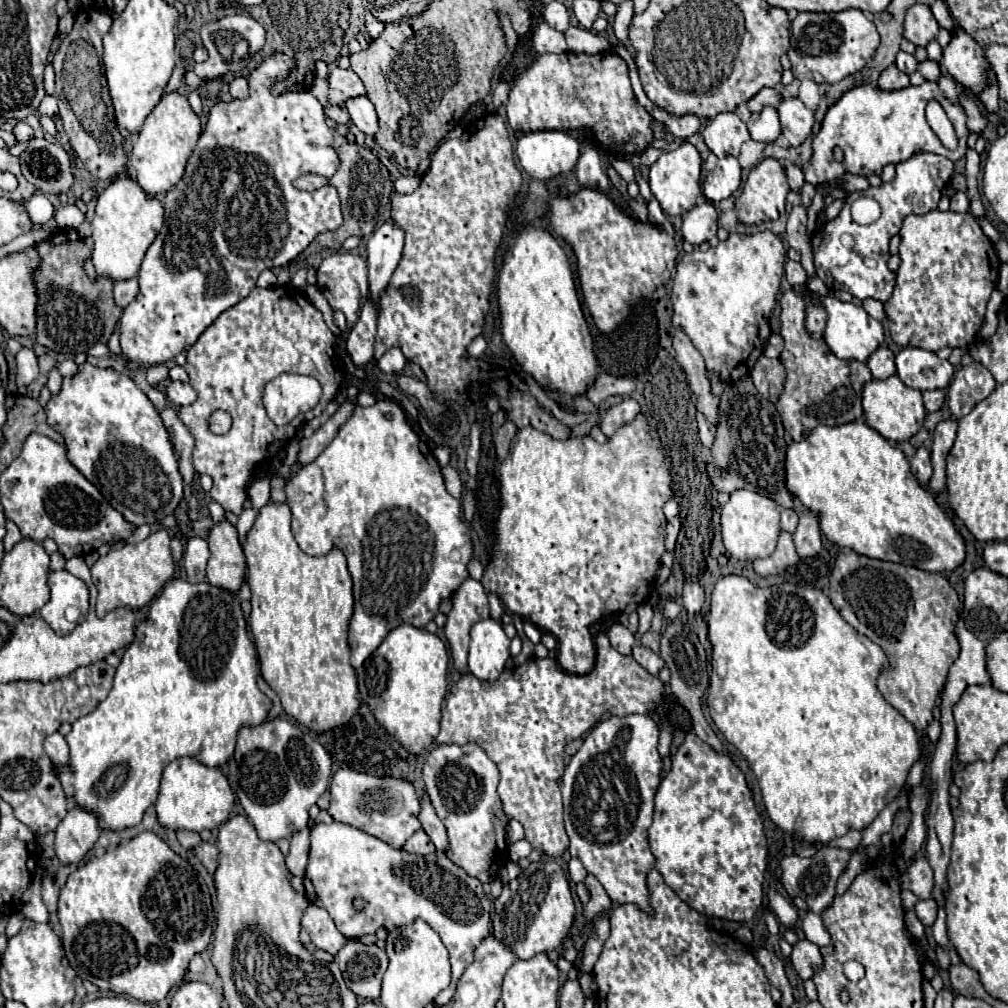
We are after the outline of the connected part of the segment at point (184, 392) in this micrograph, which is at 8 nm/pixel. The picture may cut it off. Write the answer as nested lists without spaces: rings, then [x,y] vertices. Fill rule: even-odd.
[[[169,381],[165,387],[165,393],[175,407],[191,405],[197,399],[197,393],[193,391],[193,387],[189,383],[183,383],[183,381]]]

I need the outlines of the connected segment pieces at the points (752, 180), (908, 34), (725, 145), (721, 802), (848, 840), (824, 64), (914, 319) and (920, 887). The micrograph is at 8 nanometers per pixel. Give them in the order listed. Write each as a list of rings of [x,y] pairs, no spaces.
[[[763,159],[751,169],[743,193],[735,199],[735,213],[739,223],[757,225],[763,221],[775,221],[779,209],[785,207],[789,183],[785,169],[777,159]]]
[[[921,3],[909,7],[903,37],[917,47],[927,47],[929,41],[937,39],[937,35],[939,35],[939,23],[935,21],[931,9]]]
[[[733,111],[719,113],[711,121],[707,121],[701,135],[707,147],[713,153],[717,153],[717,157],[725,157],[725,155],[737,157],[741,145],[749,139],[747,125]]]
[[[693,731],[687,733],[685,743],[671,757],[671,771],[667,773],[667,777],[661,781],[661,785],[657,789],[657,795],[655,795],[655,817],[653,817],[653,825],[649,829],[649,845],[651,845],[651,853],[657,859],[655,869],[663,875],[665,883],[677,893],[677,897],[681,901],[685,901],[691,909],[695,909],[695,911],[699,911],[701,915],[707,915],[707,917],[719,917],[719,919],[729,919],[729,921],[737,921],[737,923],[745,923],[745,921],[753,919],[753,915],[755,915],[755,911],[757,911],[757,907],[761,905],[761,899],[763,899],[761,885],[763,885],[763,875],[765,875],[765,867],[767,867],[767,841],[765,841],[765,833],[763,833],[763,823],[761,823],[761,817],[759,817],[759,813],[755,809],[751,791],[747,787],[747,781],[745,781],[745,775],[741,773],[741,769],[735,767],[733,761],[727,755],[715,753]]]
[[[851,829],[847,835],[843,835],[843,837],[839,837],[839,839],[835,839],[833,843],[829,843],[829,845],[841,845],[843,849],[849,849],[849,851],[855,851],[857,847],[859,847],[859,843],[861,843],[861,837],[863,837],[863,831],[857,831],[857,829]]]
[[[859,9],[839,13],[809,13],[801,11],[791,23],[789,59],[793,75],[801,79],[815,79],[817,83],[839,83],[847,75],[861,71],[879,47],[879,33],[871,19]]]
[[[927,211],[925,215],[907,215],[901,225],[901,265],[897,269],[897,285],[885,303],[891,339],[901,347],[921,347],[939,351],[943,347],[969,347],[983,325],[985,307],[999,277],[999,257],[993,243],[983,235],[971,213]]]
[[[917,857],[911,861],[907,871],[903,873],[903,885],[919,899],[931,899],[933,889],[933,869],[929,867],[925,857]]]

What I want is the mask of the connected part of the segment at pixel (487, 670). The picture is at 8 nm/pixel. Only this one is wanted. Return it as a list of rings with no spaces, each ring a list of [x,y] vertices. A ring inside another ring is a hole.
[[[491,617],[477,621],[471,627],[469,671],[481,681],[495,681],[509,659],[509,643],[511,639],[497,621]]]

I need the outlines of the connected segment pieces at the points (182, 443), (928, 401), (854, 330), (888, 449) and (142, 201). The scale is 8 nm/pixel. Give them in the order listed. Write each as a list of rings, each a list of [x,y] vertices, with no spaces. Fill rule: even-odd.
[[[167,407],[165,411],[161,411],[161,419],[163,419],[163,425],[165,429],[169,431],[169,437],[171,437],[171,443],[173,443],[173,451],[175,451],[175,457],[179,461],[179,473],[183,477],[183,483],[185,485],[191,485],[193,481],[193,463],[191,463],[191,453],[193,453],[193,437],[189,433],[189,429],[185,429],[185,425],[179,421],[177,417],[177,411]]]
[[[941,389],[925,391],[925,393],[923,393],[923,403],[925,403],[925,409],[927,409],[929,413],[943,409],[943,405],[945,405],[945,391],[941,391]]]
[[[811,292],[825,305],[827,311],[827,327],[823,333],[823,339],[827,341],[829,349],[841,357],[841,359],[857,359],[857,361],[867,361],[867,357],[883,343],[883,325],[869,317],[861,305],[855,303],[845,303],[835,297],[822,296],[817,292]]]
[[[853,421],[849,425],[819,425],[801,443],[789,443],[787,449],[787,489],[801,499],[807,509],[819,513],[821,531],[831,543],[853,549],[861,555],[917,567],[929,573],[955,571],[965,561],[965,541],[955,523],[943,513],[933,493],[923,487],[909,469],[909,461],[901,449],[893,447],[867,423]]]
[[[117,177],[109,183],[109,187],[99,195],[95,217],[91,221],[93,227],[93,265],[101,277],[109,277],[111,281],[133,279],[139,273],[141,261],[145,257],[147,247],[153,243],[157,231],[163,225],[163,205],[159,201],[147,199],[145,191],[129,177]]]

